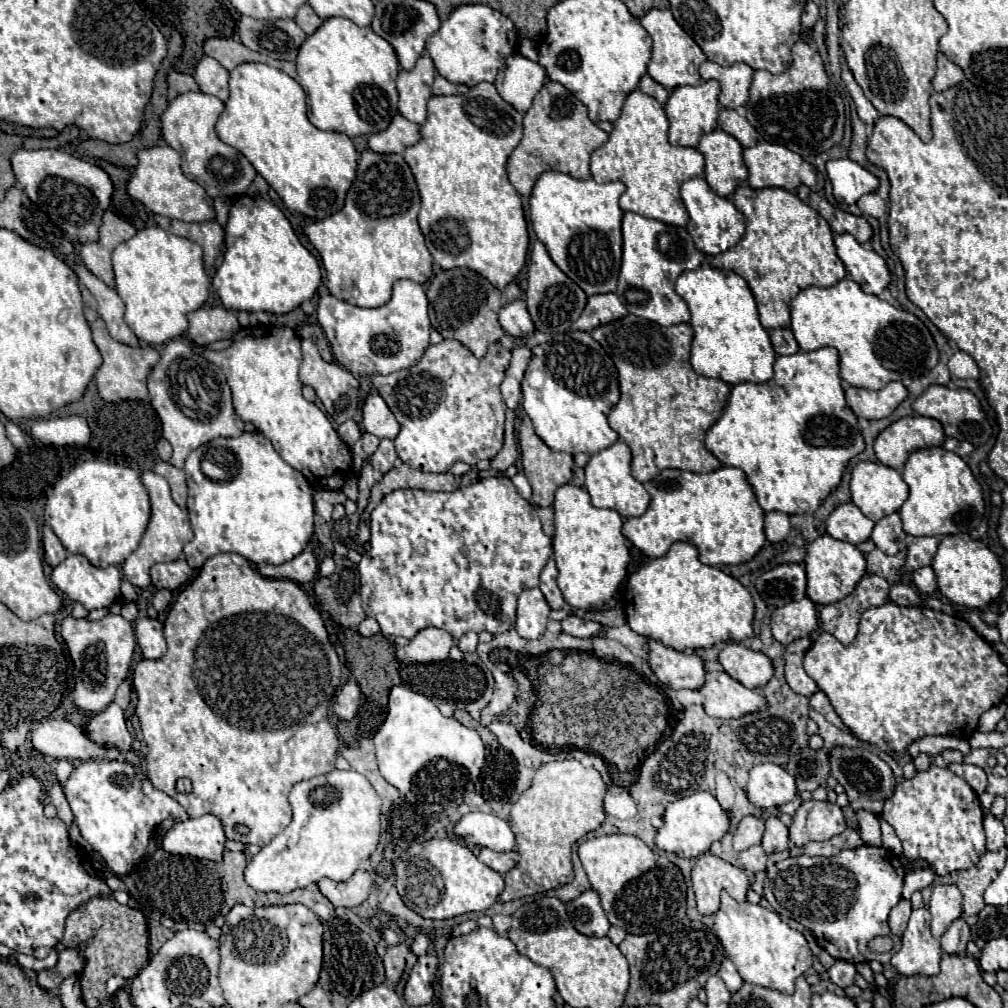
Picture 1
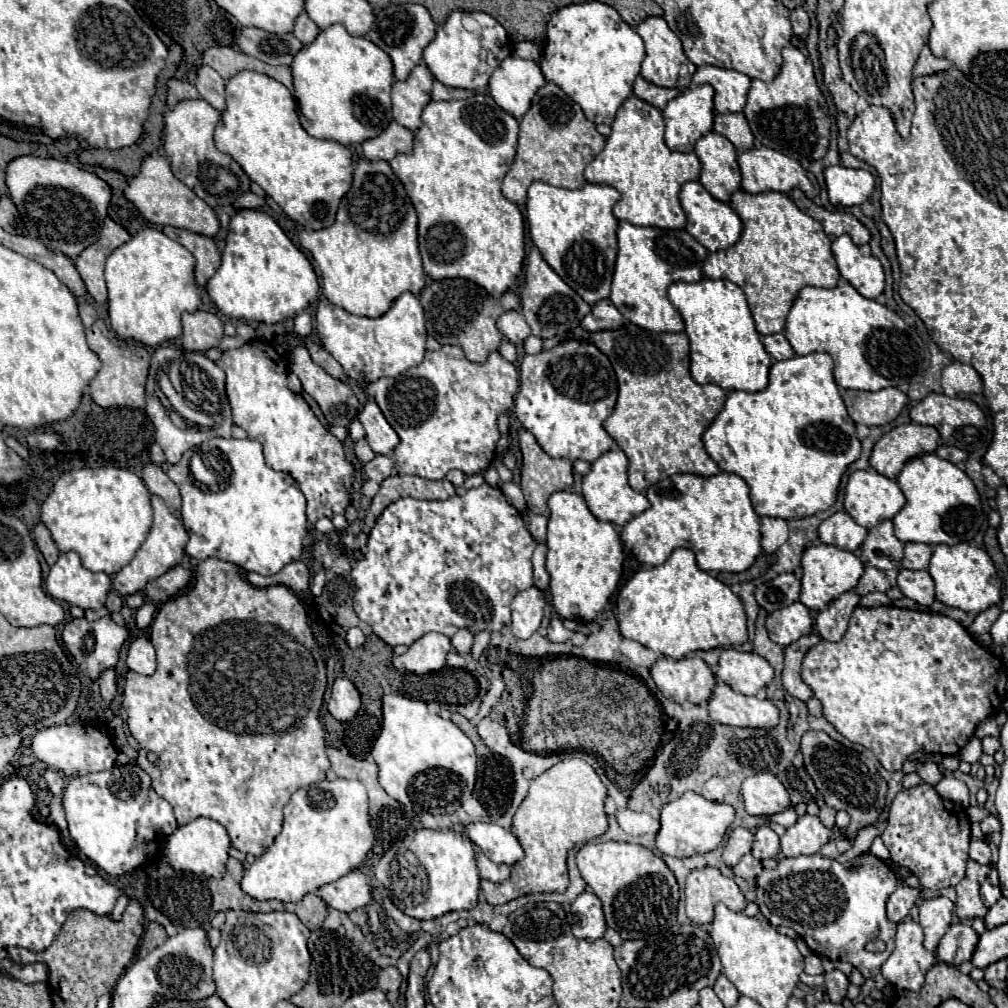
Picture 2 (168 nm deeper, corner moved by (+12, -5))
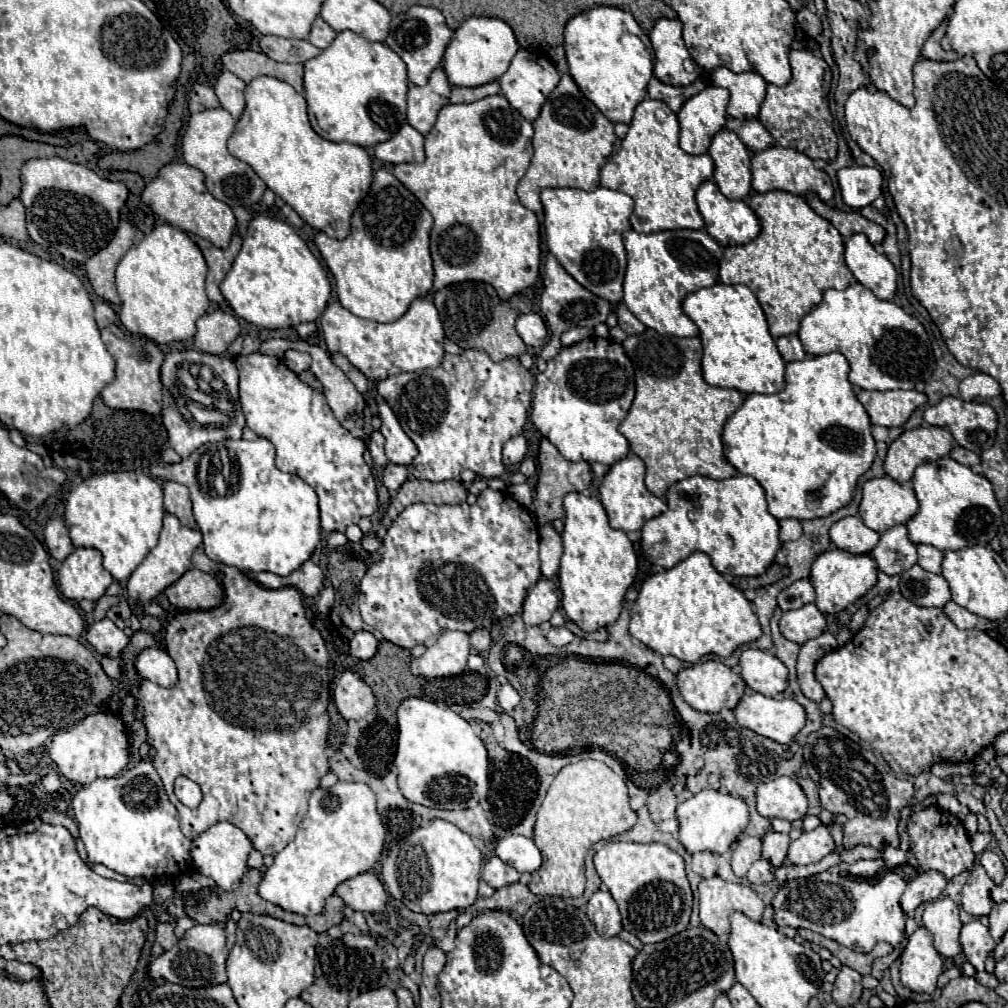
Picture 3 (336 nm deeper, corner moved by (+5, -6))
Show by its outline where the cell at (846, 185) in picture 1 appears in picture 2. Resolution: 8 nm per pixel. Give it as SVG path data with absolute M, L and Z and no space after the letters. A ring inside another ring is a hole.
M834 165L824 169L824 179L828 187L828 199L836 209L860 205L874 191L874 177L866 169Z

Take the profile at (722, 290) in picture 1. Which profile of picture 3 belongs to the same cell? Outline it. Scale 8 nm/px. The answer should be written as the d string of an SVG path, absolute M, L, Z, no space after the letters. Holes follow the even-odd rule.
M715 284L701 288L685 298L683 310L701 332L703 378L707 384L735 388L743 394L777 394L785 388L785 360L769 334L761 304L747 286Z

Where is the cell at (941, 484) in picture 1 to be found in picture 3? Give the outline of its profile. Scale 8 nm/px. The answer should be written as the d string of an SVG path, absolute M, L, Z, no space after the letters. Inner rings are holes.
M945 456L937 462L921 464L913 476L913 490L919 500L919 512L907 522L913 544L931 544L943 552L961 550L973 544L989 544L1003 524L1001 508L995 500L991 482L971 468Z

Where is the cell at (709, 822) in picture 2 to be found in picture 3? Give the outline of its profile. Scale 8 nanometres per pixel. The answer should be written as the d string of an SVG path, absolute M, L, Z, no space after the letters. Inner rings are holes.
M701 790L693 798L685 800L677 806L677 818L679 818L679 840L687 848L687 852L727 852L731 844L737 840L737 836L745 830L749 824L749 810L743 798L733 798L731 794L723 794L719 790Z

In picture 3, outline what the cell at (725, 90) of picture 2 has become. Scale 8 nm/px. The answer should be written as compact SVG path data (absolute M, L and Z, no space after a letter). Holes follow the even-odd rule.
M721 66L713 70L711 80L715 86L723 86L729 90L729 116L739 120L757 118L767 90L767 82L757 72L735 74L729 68Z

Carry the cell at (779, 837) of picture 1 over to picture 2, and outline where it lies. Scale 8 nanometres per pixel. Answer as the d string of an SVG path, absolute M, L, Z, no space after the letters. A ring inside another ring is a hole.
M768 825L758 827L754 835L752 855L756 859L766 859L766 857L778 857L778 853L780 853L780 837Z

